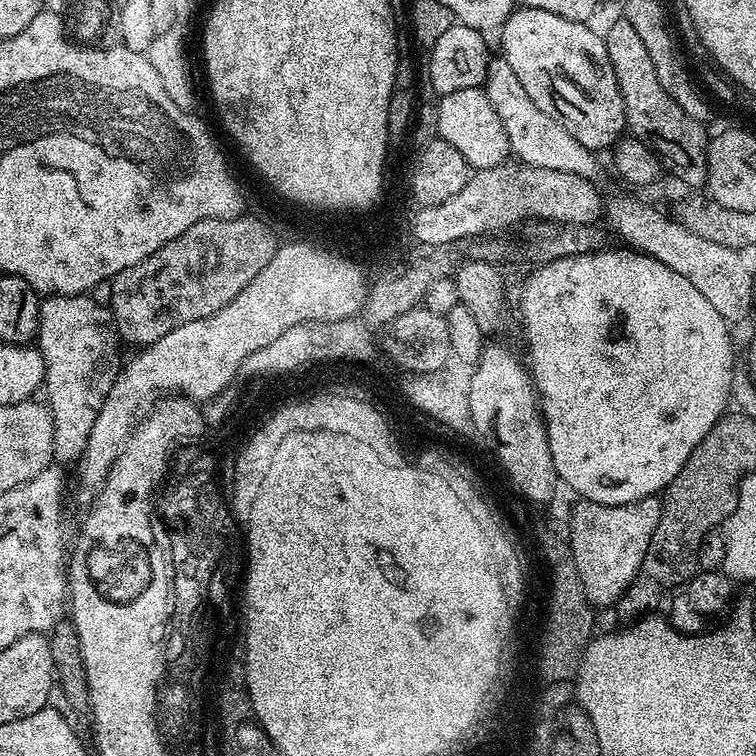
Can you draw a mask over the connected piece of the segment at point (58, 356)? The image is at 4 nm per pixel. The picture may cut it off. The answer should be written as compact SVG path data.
M45 295L40 301L40 327L38 329L38 347L44 360L43 391L48 391L46 403L52 411L54 422L54 456L61 465L75 465L80 455L86 450L90 430L94 430L94 418L106 402L110 386L120 375L122 359L116 353L118 333L114 327L112 313L105 305L99 304L91 295L50 296Z

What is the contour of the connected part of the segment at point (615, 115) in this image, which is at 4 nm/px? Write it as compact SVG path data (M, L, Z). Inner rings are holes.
M519 7L508 17L504 27L499 29L502 59L510 62L510 70L522 82L526 94L530 94L534 106L546 114L558 126L562 126L589 152L599 153L599 148L611 149L621 139L625 131L624 107L622 96L618 90L618 82L614 78L614 70L610 66L610 58L606 54L603 35L598 31L591 32L587 23L579 24L572 20L558 18L537 8Z

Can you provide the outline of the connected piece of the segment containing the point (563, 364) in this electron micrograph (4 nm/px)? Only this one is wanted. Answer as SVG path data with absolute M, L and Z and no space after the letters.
M601 250L598 252L583 252L577 256L567 256L566 258L558 258L549 264L542 264L531 269L532 273L528 276L528 281L524 284L524 289L520 292L520 316L524 319L524 336L532 345L528 348L528 356L532 359L530 363L530 375L533 385L535 385L536 395L539 397L539 406L544 421L544 427L548 429L548 446L552 461L556 467L557 477L561 481L572 480L572 488L577 492L577 497L585 500L593 500L599 504L629 504L635 500L641 500L647 496L655 496L663 493L664 489L682 470L682 466L686 462L686 458L690 458L690 454L698 446L698 442L702 442L702 438L706 438L706 434L715 424L720 421L720 417L725 415L724 408L730 404L731 397L731 380L734 373L734 365L732 366L732 344L728 341L729 325L717 314L714 306L710 306L710 302L706 302L704 298L696 290L694 286L690 286L688 282L680 274L670 270L664 264L658 262L654 258L644 255L643 252L635 250L623 250L624 252L608 252L609 250Z

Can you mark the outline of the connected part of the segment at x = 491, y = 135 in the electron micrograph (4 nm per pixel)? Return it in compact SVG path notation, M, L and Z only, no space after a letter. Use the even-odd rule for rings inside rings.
M483 87L454 90L454 94L439 97L436 108L436 128L439 139L450 142L468 163L469 169L493 168L509 159L510 149L506 132L498 122L494 108L484 94Z

